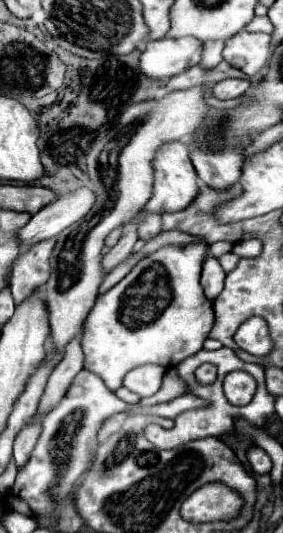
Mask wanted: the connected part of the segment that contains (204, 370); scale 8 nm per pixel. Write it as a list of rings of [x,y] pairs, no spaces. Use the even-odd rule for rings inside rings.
[[[201,365],[197,371],[195,371],[195,379],[201,383],[201,385],[211,385],[215,381],[217,373],[213,369],[213,365]]]

